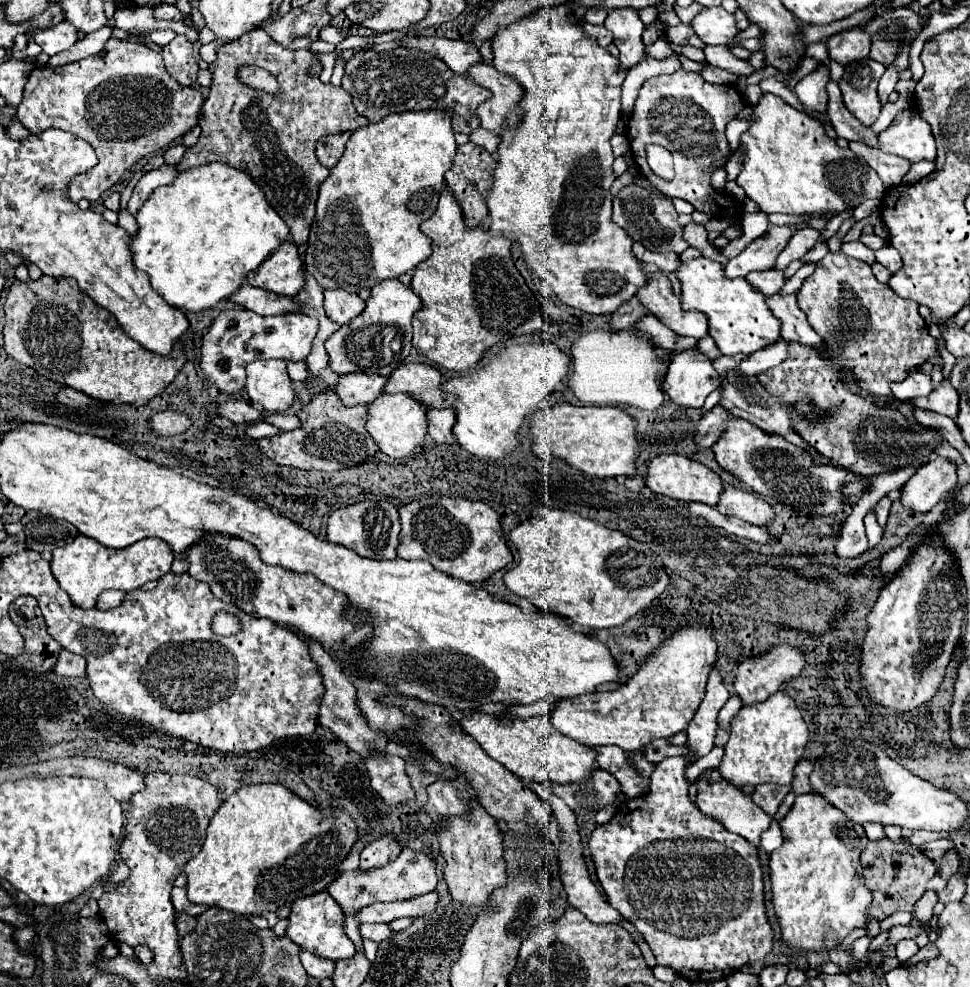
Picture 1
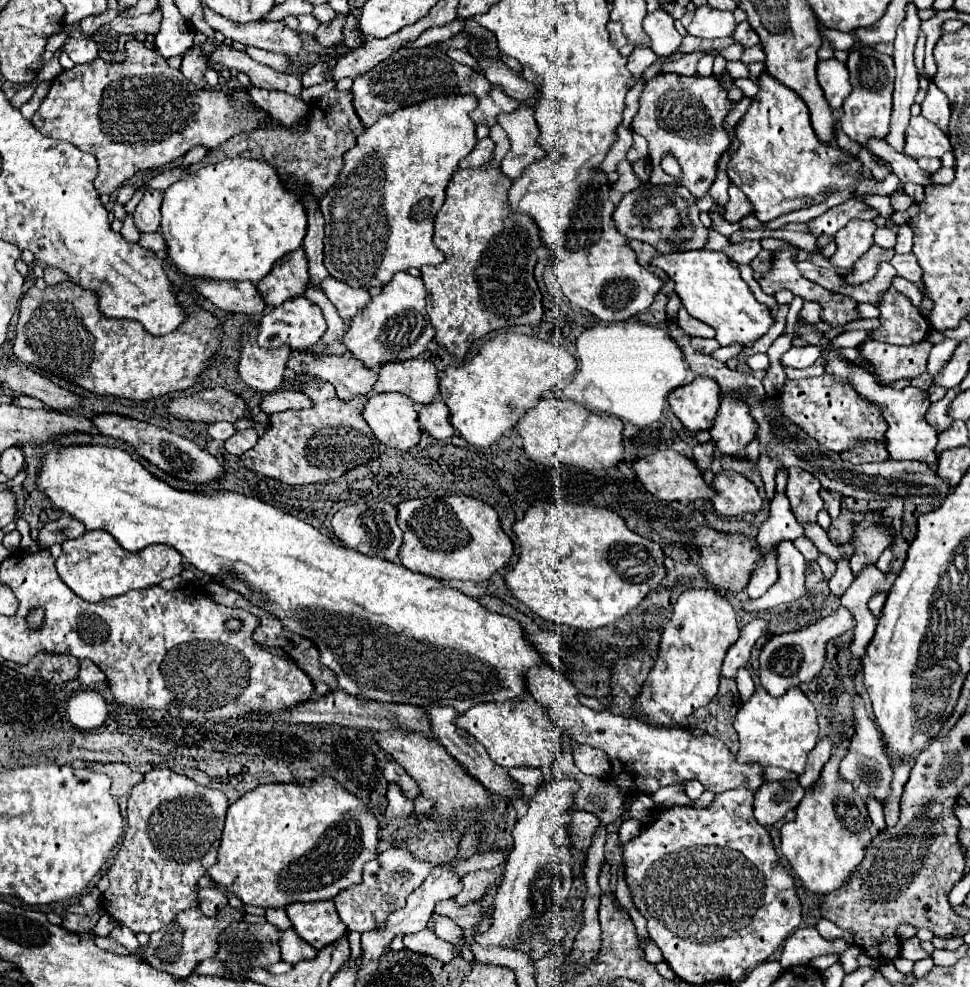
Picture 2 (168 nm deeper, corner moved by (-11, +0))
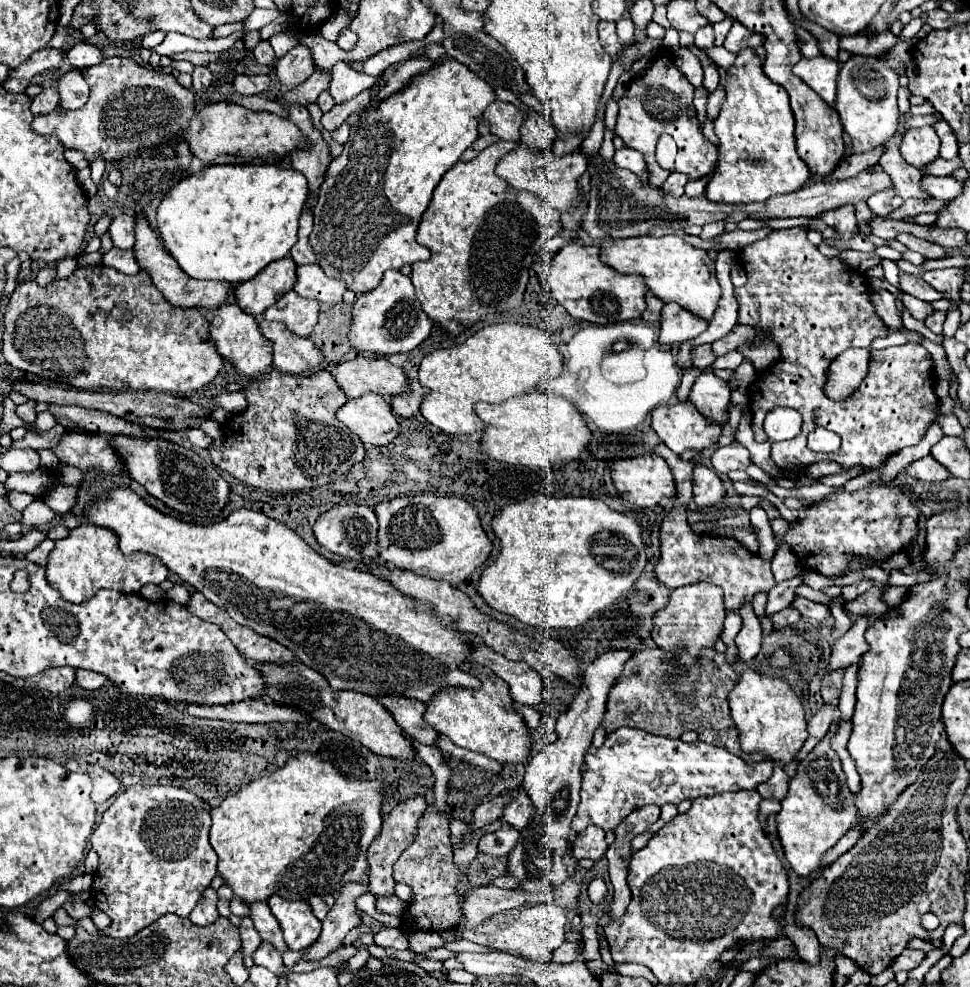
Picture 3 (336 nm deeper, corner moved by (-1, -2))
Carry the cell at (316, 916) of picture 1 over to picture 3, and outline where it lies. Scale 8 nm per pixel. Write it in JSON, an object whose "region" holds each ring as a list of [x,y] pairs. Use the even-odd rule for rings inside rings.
{"region":[[[270,896],[268,906],[284,932],[284,942],[290,950],[304,950],[320,936],[320,920],[312,914],[308,902],[290,902],[280,896]]]}

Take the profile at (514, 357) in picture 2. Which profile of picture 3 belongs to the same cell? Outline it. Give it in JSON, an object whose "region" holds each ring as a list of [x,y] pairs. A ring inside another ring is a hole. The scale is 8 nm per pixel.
{"region":[[[514,322],[494,324],[478,330],[460,346],[428,354],[418,370],[420,382],[416,378],[408,378],[410,394],[394,396],[390,404],[392,410],[402,418],[416,420],[416,416],[422,412],[422,416],[442,432],[450,436],[466,436],[484,432],[486,428],[474,412],[476,402],[502,402],[518,394],[532,392],[548,376],[558,376],[560,370],[562,356],[552,340],[542,334],[542,330]]]}

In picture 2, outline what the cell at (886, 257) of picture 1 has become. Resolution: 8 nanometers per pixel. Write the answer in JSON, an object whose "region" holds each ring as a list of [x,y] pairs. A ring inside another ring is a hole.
{"region":[[[894,254],[894,258],[890,260],[890,264],[896,268],[898,276],[906,278],[908,282],[916,284],[918,288],[924,288],[924,280],[922,280],[922,268],[916,262],[914,254]]]}

